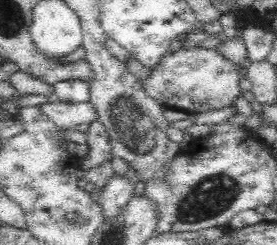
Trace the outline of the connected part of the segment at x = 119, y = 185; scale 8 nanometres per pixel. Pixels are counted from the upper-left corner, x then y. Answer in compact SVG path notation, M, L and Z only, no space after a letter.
M114 173L101 191L102 193L97 198L97 201L102 210L102 216L105 219L114 219L122 213L122 208L132 198L134 184L127 181L123 174Z

